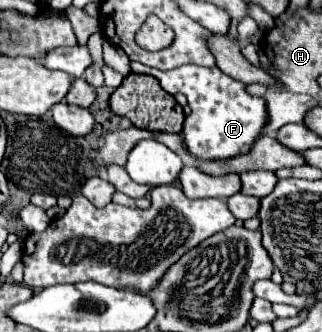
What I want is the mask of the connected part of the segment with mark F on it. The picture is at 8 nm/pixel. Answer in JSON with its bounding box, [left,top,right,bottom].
[132,62,266,160]

